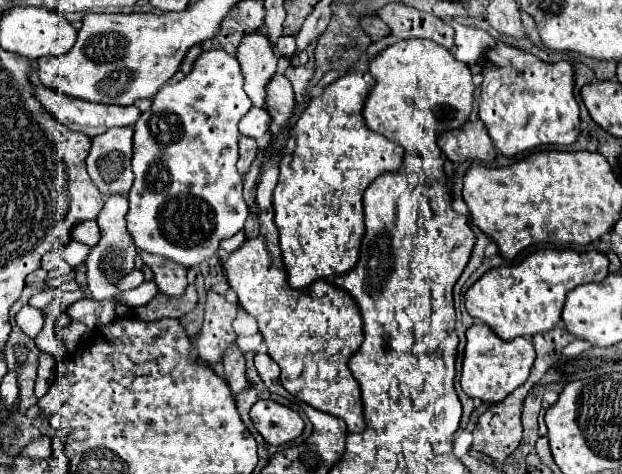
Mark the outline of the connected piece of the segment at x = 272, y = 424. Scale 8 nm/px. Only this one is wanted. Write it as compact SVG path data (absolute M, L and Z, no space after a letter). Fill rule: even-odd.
M272 399L258 401L250 409L250 419L256 431L270 445L284 445L296 437L300 437L304 429L304 421L300 415Z

